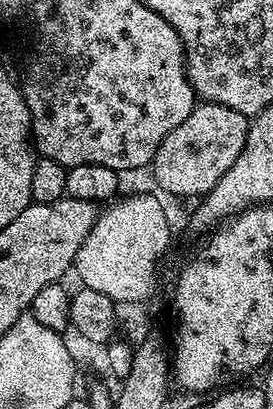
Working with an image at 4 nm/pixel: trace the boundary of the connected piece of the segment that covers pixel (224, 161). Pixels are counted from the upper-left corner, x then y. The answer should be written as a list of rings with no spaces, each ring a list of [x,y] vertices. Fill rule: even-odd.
[[[201,101],[158,144],[158,152],[154,152],[150,163],[152,178],[168,194],[173,194],[176,198],[199,199],[201,196],[208,194],[222,176],[238,160],[238,152],[246,144],[246,136],[250,125],[249,118],[242,112],[234,112],[234,108],[226,108],[222,104]]]

